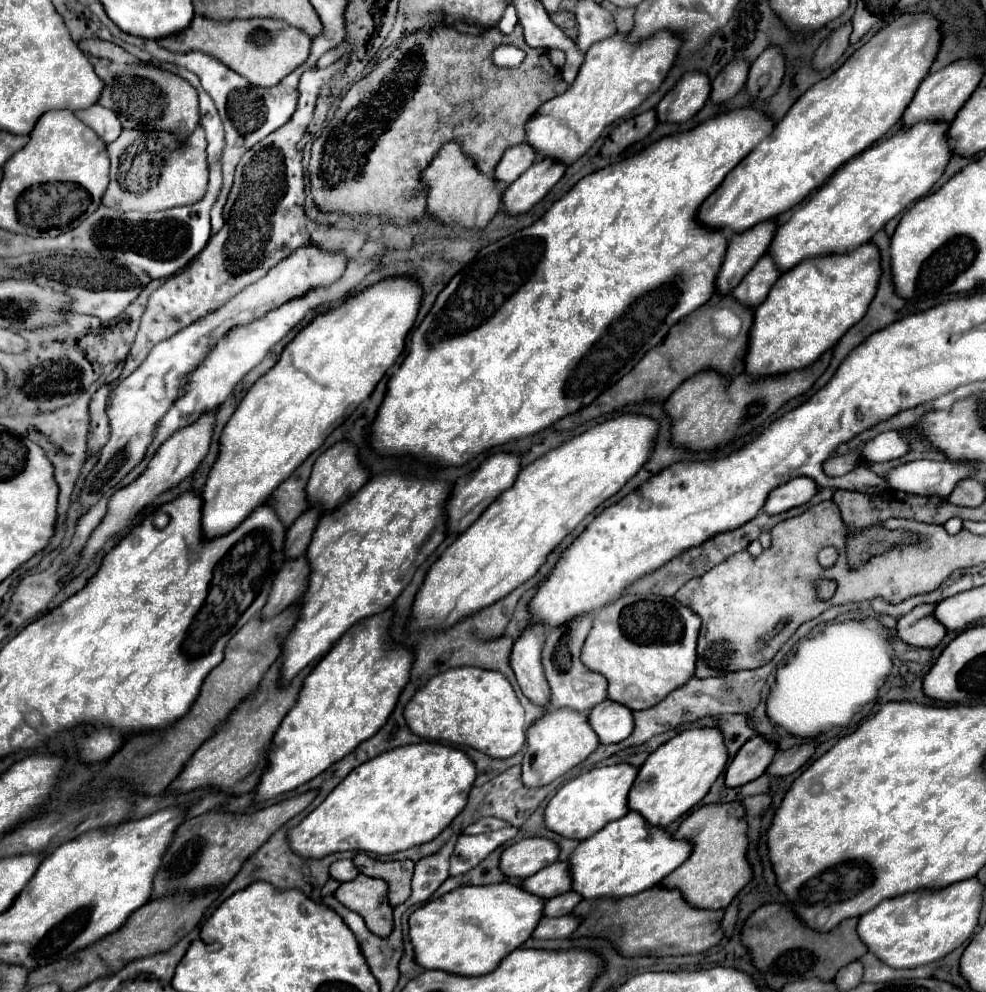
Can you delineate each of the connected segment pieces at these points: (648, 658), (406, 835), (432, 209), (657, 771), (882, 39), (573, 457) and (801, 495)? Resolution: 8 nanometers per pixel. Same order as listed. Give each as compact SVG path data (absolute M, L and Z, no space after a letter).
M623 595L595 615L581 661L607 679L607 699L631 711L649 709L693 675L699 627L699 617L673 597Z
M417 743L387 751L351 771L327 799L287 833L291 851L321 859L337 851L393 855L435 839L465 807L477 777L473 761L455 747Z
M451 141L441 147L437 157L423 171L423 181L429 185L427 213L435 215L443 223L457 223L467 229L483 229L503 205L501 195L505 187L501 187L501 183L495 181L491 175L479 171L475 161L469 155L465 155L459 141Z
M717 727L685 729L653 751L641 765L637 781L629 791L629 809L639 811L653 825L667 827L709 793L711 785L727 769L727 761L723 733Z
M903 13L877 31L837 71L809 87L771 135L727 175L719 191L713 191L699 209L703 223L741 233L805 199L847 159L871 147L901 119L921 79L927 77L941 41L941 21L931 13Z
M621 413L521 469L513 487L503 491L431 565L413 603L411 629L451 627L531 579L545 557L585 515L615 495L651 459L657 435L659 421L647 415Z
M795 477L787 483L783 483L781 487L773 489L767 497L767 503L765 503L765 513L783 513L791 507L797 507L797 505L803 505L807 503L813 495L817 493L817 483L815 479L809 479L809 477Z

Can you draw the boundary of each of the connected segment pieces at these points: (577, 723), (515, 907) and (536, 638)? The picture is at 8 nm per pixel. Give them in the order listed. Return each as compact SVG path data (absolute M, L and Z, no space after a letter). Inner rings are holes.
M549 709L539 721L535 721L529 727L527 745L529 747L521 763L523 765L521 781L525 787L545 787L555 777L565 775L569 769L587 759L599 745L599 739L595 739L595 731L587 727L585 713L575 713L567 709Z
M511 883L459 887L411 913L409 937L415 949L415 961L425 969L485 975L531 937L543 917L543 905L543 897Z
M527 627L525 633L513 645L511 665L523 695L535 705L549 707L551 689L543 675L543 665L541 665L543 641L545 641L543 627Z

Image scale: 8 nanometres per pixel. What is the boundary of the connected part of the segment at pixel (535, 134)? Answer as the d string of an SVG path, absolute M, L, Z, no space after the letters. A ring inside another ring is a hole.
M663 29L639 41L631 41L627 35L611 35L597 41L587 51L585 61L569 89L543 103L531 117L527 123L527 143L533 145L543 157L555 157L565 165L575 163L599 139L607 125L623 119L659 89L677 59L681 45L683 39L679 39L679 35Z

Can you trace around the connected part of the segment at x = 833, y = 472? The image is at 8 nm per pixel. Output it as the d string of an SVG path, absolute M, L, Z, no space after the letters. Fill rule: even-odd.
M855 453L855 455L847 455L847 457L829 457L827 461L825 461L825 473L829 475L829 477L843 477L845 473L849 473L855 465L855 459L859 459L861 455L859 453Z

